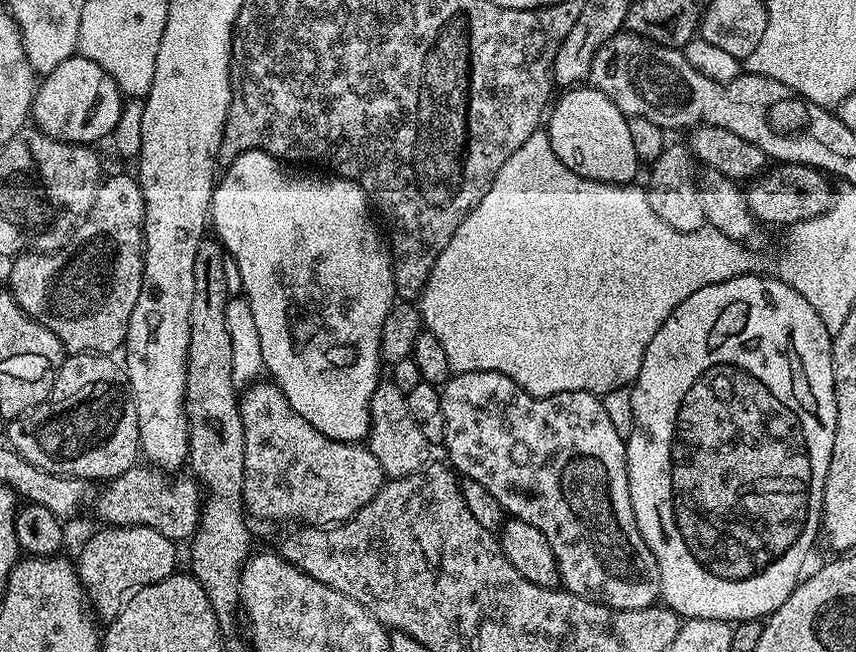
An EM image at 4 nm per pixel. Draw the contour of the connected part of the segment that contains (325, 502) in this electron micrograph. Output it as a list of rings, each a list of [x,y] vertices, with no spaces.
[[[275,382],[264,383],[253,383],[245,391],[249,392],[245,396],[243,393],[239,397],[242,426],[244,427],[244,507],[247,515],[249,517],[257,516],[260,520],[296,520],[292,522],[300,526],[335,526],[352,519],[358,514],[358,510],[362,510],[362,506],[366,506],[366,502],[370,502],[374,498],[374,494],[378,494],[378,490],[386,482],[382,466],[378,466],[378,458],[374,458],[374,454],[363,443],[341,442],[322,434],[317,428],[310,426],[310,422],[306,418],[302,418],[302,414],[298,414],[298,410],[294,410],[294,406],[290,406],[286,394],[282,394],[282,390]]]

